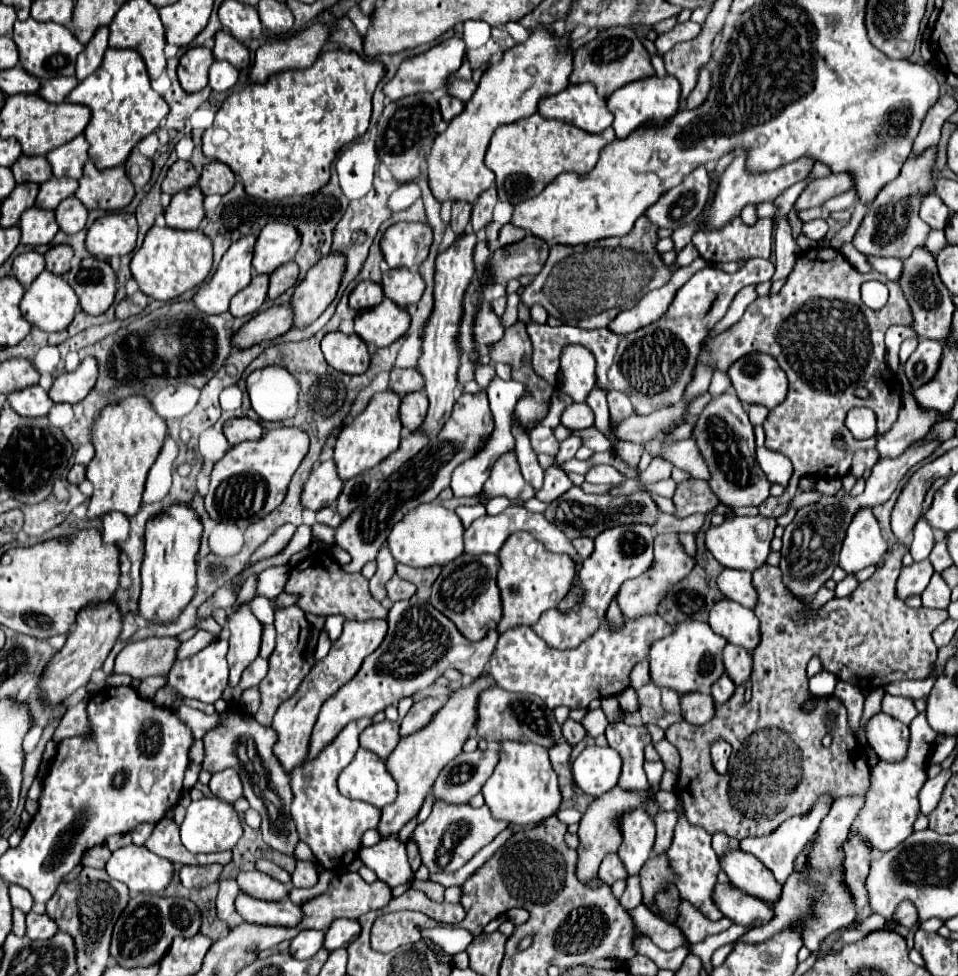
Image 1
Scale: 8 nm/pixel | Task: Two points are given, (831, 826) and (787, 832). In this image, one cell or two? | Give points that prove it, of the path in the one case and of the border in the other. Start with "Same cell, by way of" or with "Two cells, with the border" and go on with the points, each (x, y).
Two cells, with the border (817, 833), (820, 823), (827, 817), (827, 814), (829, 814), (834, 799)

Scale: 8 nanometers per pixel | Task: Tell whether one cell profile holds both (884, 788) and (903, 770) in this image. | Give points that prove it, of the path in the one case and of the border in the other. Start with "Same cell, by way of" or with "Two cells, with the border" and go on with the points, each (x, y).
Same cell, by way of (892, 777)

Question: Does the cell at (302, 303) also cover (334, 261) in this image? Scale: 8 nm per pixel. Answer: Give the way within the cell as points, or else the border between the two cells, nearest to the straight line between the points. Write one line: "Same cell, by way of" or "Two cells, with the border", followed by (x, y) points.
Same cell, by way of (323, 286)

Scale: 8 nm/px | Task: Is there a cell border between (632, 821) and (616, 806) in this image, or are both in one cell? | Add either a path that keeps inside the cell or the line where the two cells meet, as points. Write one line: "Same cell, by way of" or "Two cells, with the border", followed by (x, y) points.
Two cells, with the border (618, 853), (623, 839), (620, 819), (627, 812), (645, 807)

